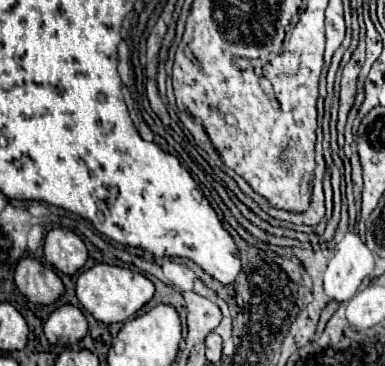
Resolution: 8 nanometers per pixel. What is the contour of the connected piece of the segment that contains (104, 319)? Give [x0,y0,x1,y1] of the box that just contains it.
[75,265,155,323]

